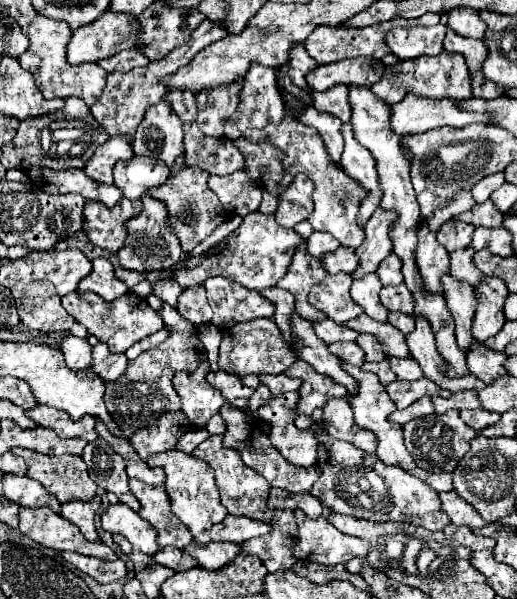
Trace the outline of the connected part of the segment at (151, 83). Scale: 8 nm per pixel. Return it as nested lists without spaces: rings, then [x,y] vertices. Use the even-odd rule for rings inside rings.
[[[203,20],[203,24],[199,24],[199,28],[195,28],[195,32],[191,34],[191,40],[187,44],[183,44],[183,48],[175,48],[173,52],[163,56],[163,60],[151,62],[143,68],[133,68],[131,72],[111,72],[107,76],[103,96],[99,96],[97,104],[91,108],[91,114],[105,128],[105,132],[109,136],[127,134],[133,140],[135,128],[141,124],[147,108],[151,104],[157,104],[159,100],[163,100],[163,94],[167,92],[167,88],[161,86],[161,78],[177,72],[177,68],[181,68],[181,66],[187,66],[201,48],[219,42],[219,38],[223,38],[223,36],[227,36],[227,28],[223,28],[223,24],[211,24],[211,20]]]

